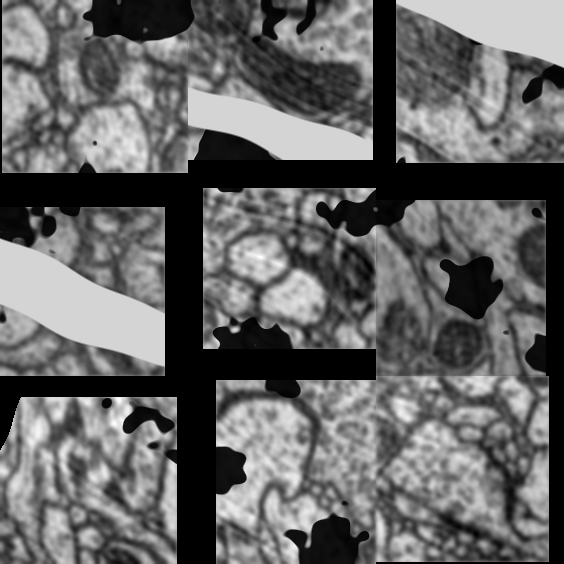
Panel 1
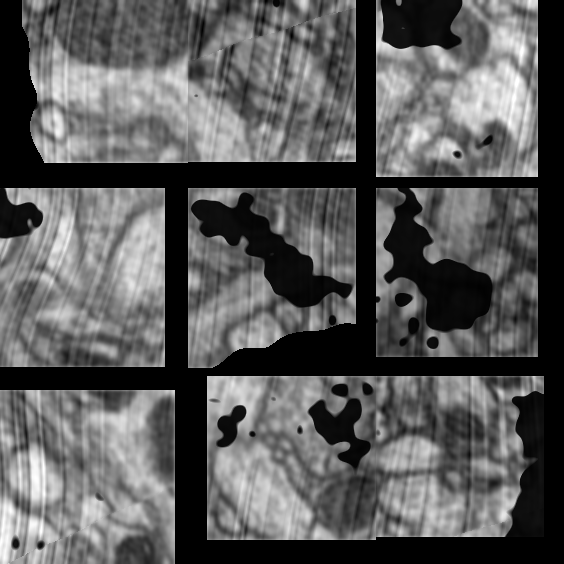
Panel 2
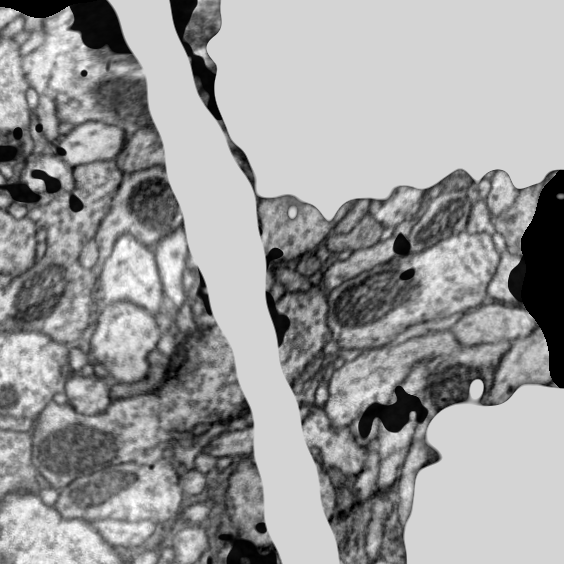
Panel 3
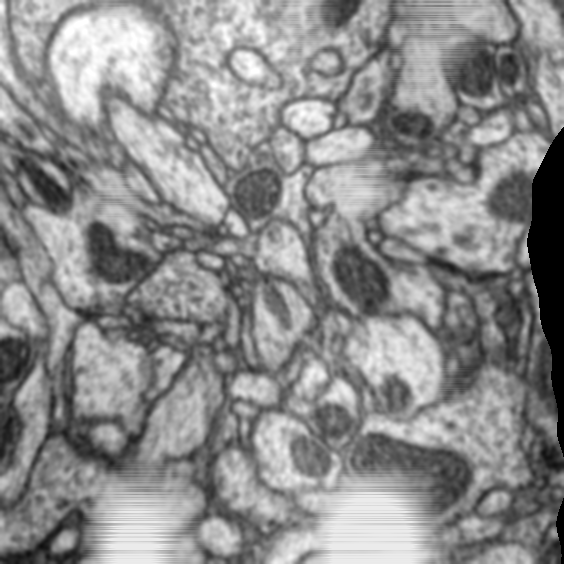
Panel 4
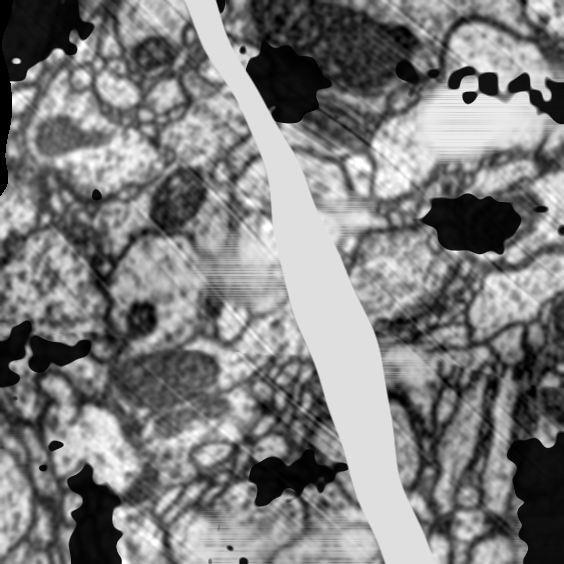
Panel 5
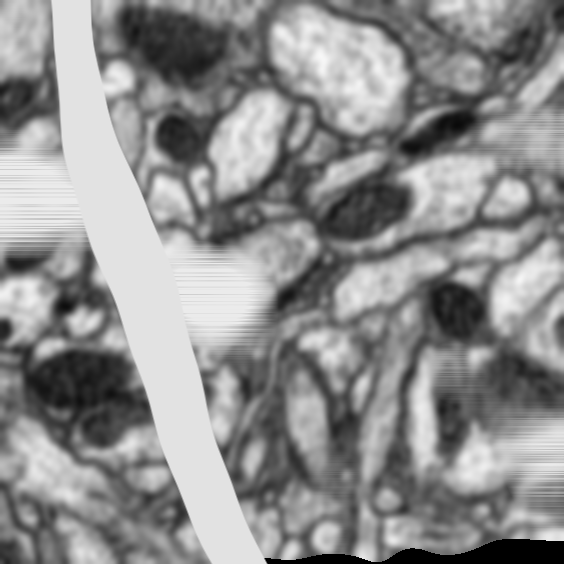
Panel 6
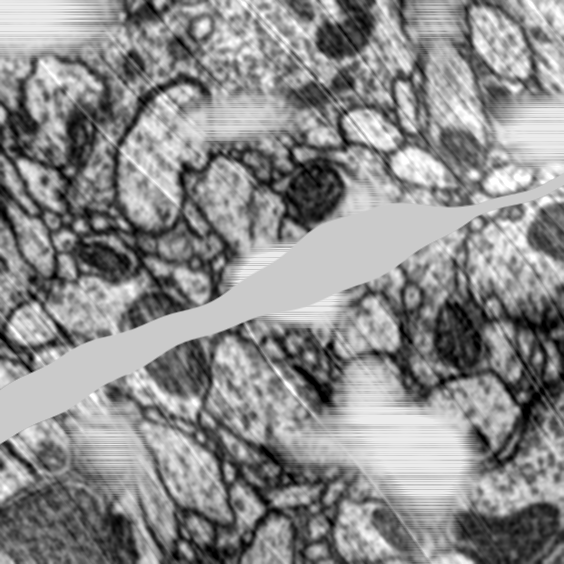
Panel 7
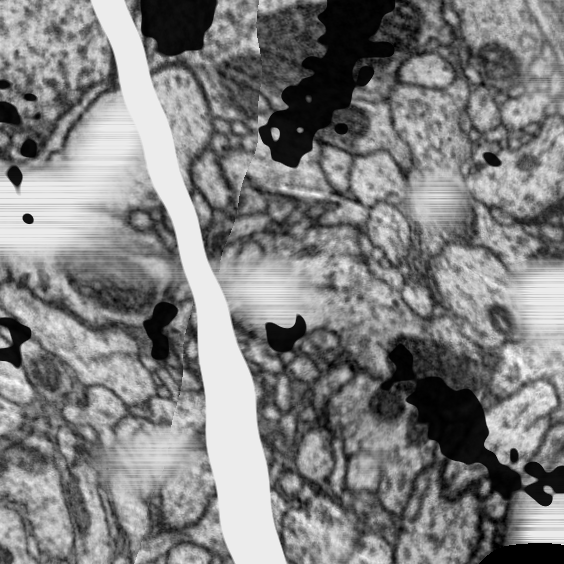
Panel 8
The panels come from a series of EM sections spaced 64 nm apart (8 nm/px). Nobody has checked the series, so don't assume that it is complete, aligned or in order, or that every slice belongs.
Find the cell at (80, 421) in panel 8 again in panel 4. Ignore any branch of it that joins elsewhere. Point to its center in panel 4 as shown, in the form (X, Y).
(107, 439)

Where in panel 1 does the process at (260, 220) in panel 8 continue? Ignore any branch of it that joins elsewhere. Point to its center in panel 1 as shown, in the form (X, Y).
(478, 415)

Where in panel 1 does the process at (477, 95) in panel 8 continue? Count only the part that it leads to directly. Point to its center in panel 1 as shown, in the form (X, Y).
(297, 296)

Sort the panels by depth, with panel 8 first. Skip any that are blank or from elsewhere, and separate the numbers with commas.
8, 5, 6, 3, 7, 1, 2, 4

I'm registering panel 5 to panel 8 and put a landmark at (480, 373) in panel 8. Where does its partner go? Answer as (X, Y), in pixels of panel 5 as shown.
(119, 367)

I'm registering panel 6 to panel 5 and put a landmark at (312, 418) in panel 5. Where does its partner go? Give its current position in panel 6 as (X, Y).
(288, 392)

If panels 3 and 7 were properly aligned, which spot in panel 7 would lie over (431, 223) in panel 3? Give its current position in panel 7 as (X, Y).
(111, 255)

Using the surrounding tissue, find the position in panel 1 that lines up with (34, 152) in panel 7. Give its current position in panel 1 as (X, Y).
(76, 422)

